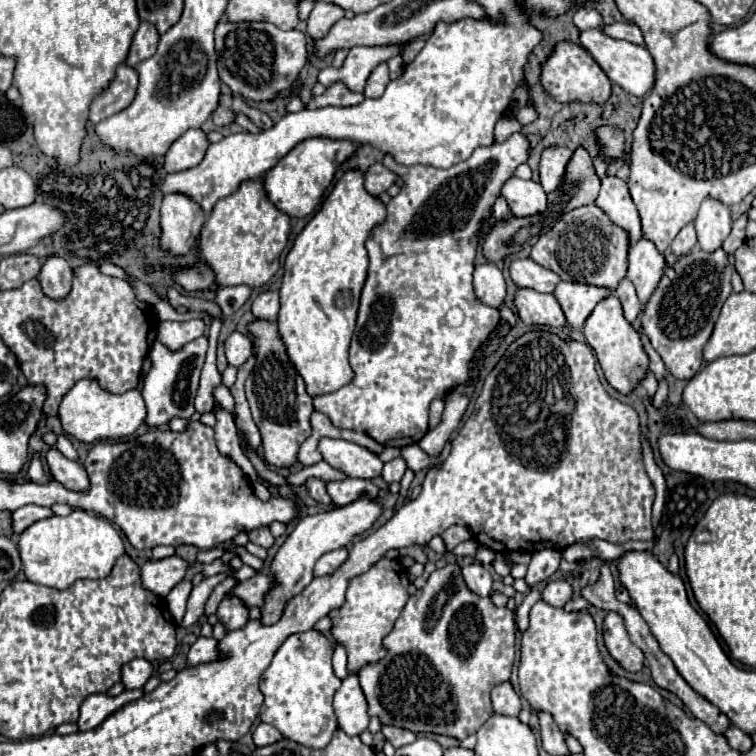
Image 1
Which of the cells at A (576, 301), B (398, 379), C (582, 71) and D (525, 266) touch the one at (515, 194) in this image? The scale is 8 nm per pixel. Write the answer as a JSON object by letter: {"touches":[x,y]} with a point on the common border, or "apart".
{"A":"apart","B":{"touches":[504,183]},"C":"apart","D":"apart"}

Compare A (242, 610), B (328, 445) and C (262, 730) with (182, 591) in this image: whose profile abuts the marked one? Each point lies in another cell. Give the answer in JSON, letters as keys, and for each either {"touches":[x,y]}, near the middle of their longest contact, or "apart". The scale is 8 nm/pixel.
{"A":"apart","B":"apart","C":"apart"}

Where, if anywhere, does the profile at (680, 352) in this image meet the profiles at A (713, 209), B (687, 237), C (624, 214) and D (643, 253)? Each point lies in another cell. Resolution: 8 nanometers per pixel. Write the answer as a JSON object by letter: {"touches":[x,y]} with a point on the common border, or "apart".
{"A":{"touches":[708,251]},"B":{"touches":[687,253]},"C":"apart","D":{"touches":[657,285]}}

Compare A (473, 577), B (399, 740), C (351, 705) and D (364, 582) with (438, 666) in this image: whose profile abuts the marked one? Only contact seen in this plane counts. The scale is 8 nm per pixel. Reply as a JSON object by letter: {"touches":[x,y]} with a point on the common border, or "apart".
{"A":{"touches":[468,587]},"B":{"touches":[402,727]},"C":{"touches":[364,695]},"D":{"touches":[384,637]}}

